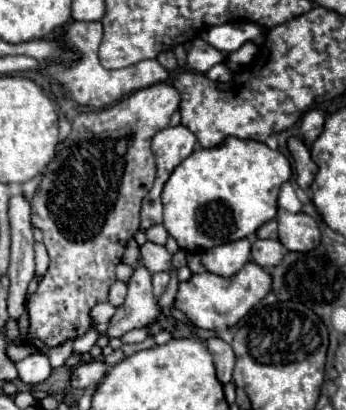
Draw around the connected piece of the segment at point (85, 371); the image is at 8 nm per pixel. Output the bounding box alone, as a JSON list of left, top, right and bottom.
[71,359,107,389]

